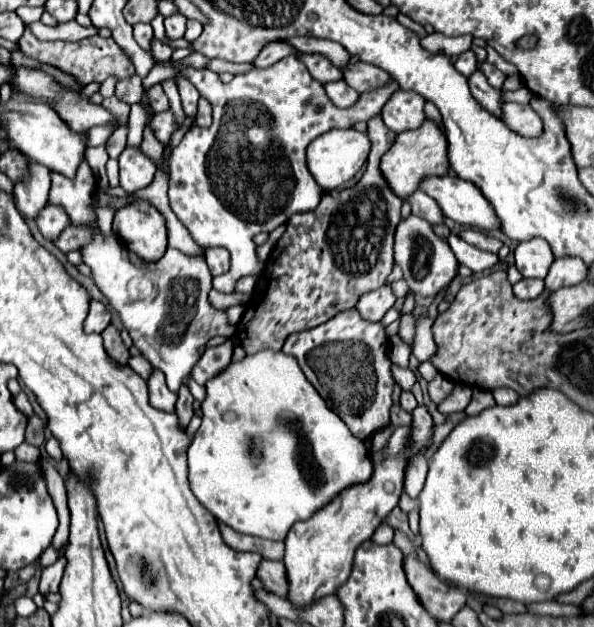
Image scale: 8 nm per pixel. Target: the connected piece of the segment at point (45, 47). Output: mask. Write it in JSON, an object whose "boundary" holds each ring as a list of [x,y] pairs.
{"boundary":[[[25,24],[25,32],[19,40],[21,52],[29,58],[35,58],[43,64],[53,64],[57,68],[61,68],[63,72],[73,74],[81,84],[89,84],[89,82],[103,82],[109,76],[117,76],[119,80],[129,78],[135,74],[135,66],[131,66],[131,60],[127,58],[127,54],[123,54],[123,50],[119,50],[117,42],[113,38],[101,38],[101,36],[93,36],[93,38],[85,38],[79,42],[41,42],[37,40],[29,26]]]}

